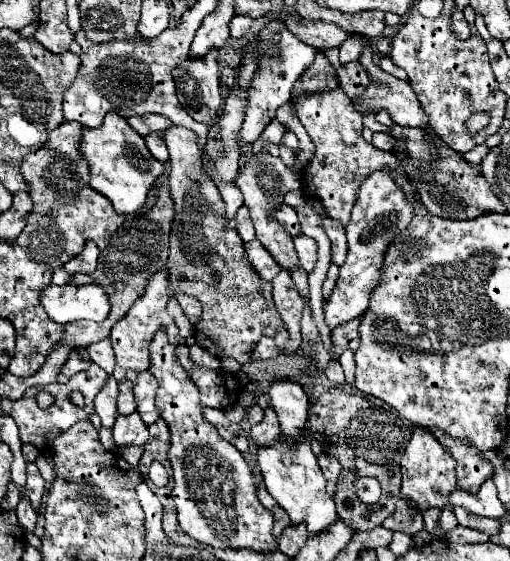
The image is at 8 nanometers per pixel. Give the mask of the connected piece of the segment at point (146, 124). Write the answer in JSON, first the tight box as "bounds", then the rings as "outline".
{"bounds":[127,115,173,135],"outline":[[[139,115],[139,117],[129,117],[127,123],[141,135],[149,135],[151,131],[165,131],[167,127],[171,127],[173,123],[161,115]]]}

